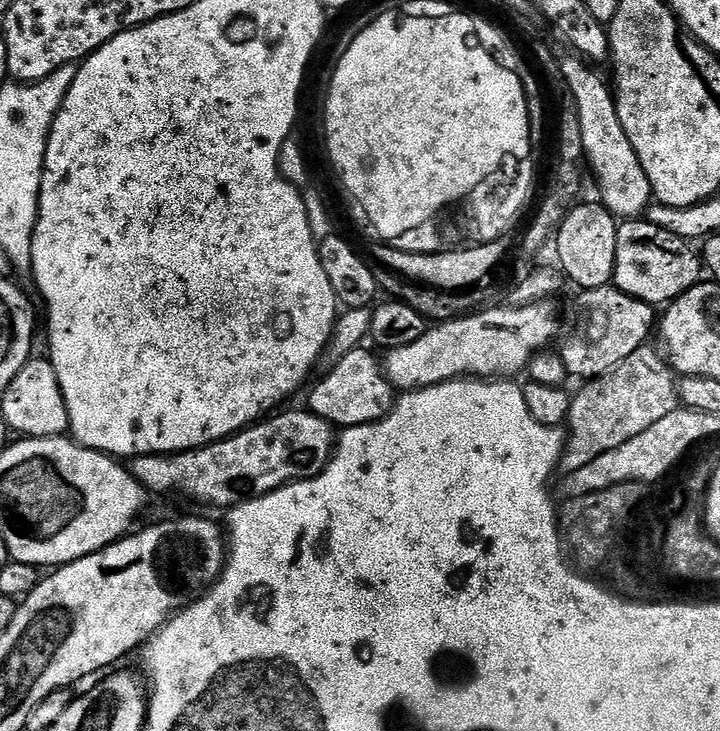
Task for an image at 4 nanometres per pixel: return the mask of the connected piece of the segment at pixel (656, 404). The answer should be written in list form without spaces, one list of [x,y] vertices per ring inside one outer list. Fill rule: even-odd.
[[[652,346],[634,350],[634,354],[630,354],[630,358],[626,358],[606,374],[589,379],[585,383],[588,385],[572,396],[571,410],[566,421],[564,454],[560,461],[563,471],[569,473],[581,469],[600,454],[642,434],[643,430],[648,430],[659,419],[666,418],[666,414],[679,407],[677,373],[672,371],[666,363],[665,357],[659,351],[657,352],[652,349]]]

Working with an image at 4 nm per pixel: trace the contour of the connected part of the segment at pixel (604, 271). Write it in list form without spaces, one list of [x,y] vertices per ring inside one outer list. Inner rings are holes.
[[[577,203],[568,211],[560,231],[554,237],[558,267],[569,281],[577,284],[577,289],[606,288],[613,283],[612,275],[616,265],[618,250],[617,217],[613,216],[603,204]]]

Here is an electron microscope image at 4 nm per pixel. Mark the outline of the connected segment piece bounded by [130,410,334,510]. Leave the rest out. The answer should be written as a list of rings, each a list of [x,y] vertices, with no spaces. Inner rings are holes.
[[[307,410],[301,412],[282,412],[277,411],[275,414],[269,415],[267,418],[261,419],[259,422],[243,428],[241,432],[235,432],[232,436],[227,436],[225,440],[219,440],[213,444],[207,444],[204,448],[195,448],[189,452],[170,452],[163,456],[134,456],[130,460],[130,471],[135,480],[143,486],[149,493],[152,492],[177,492],[180,496],[189,496],[192,500],[197,500],[200,504],[213,504],[216,508],[224,508],[223,510],[231,510],[237,504],[241,504],[244,500],[255,500],[258,496],[265,496],[274,490],[278,490],[282,486],[291,484],[293,480],[309,480],[314,478],[328,464],[334,455],[334,428],[333,425],[327,424],[322,418],[318,418],[314,413]]]

